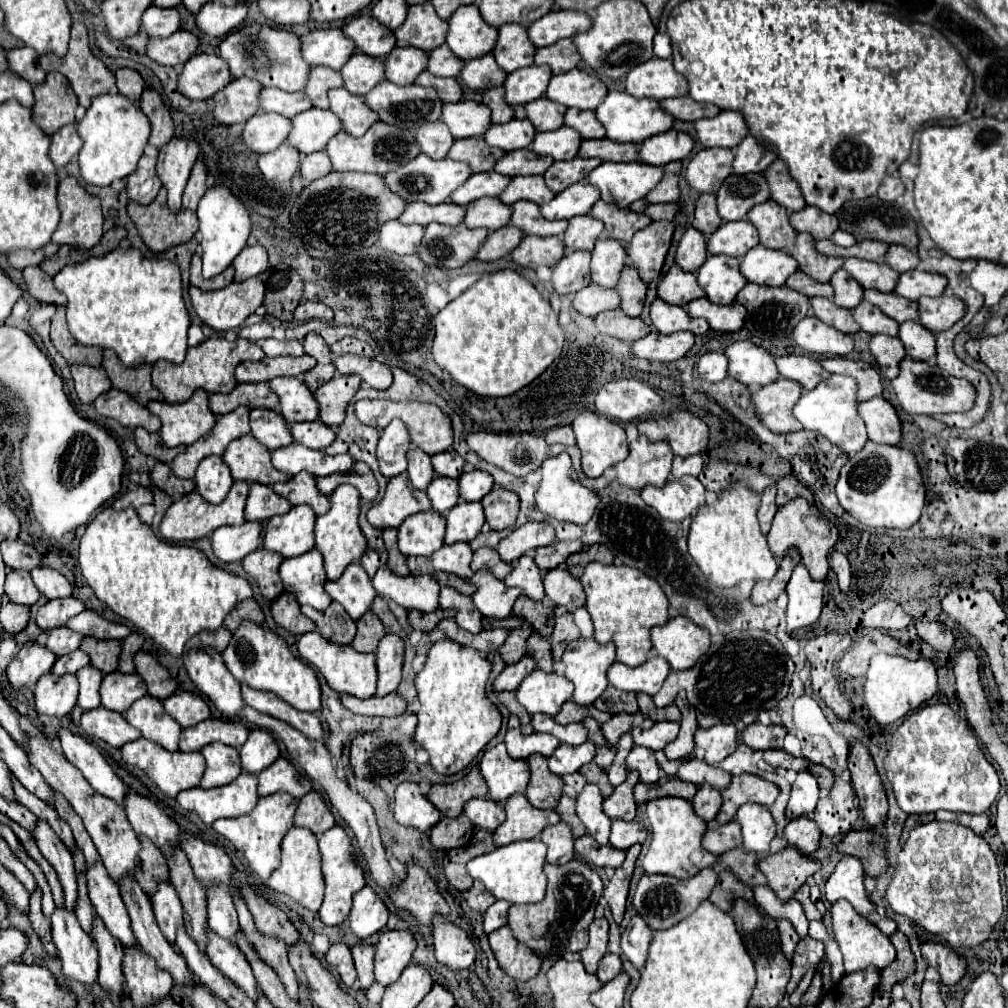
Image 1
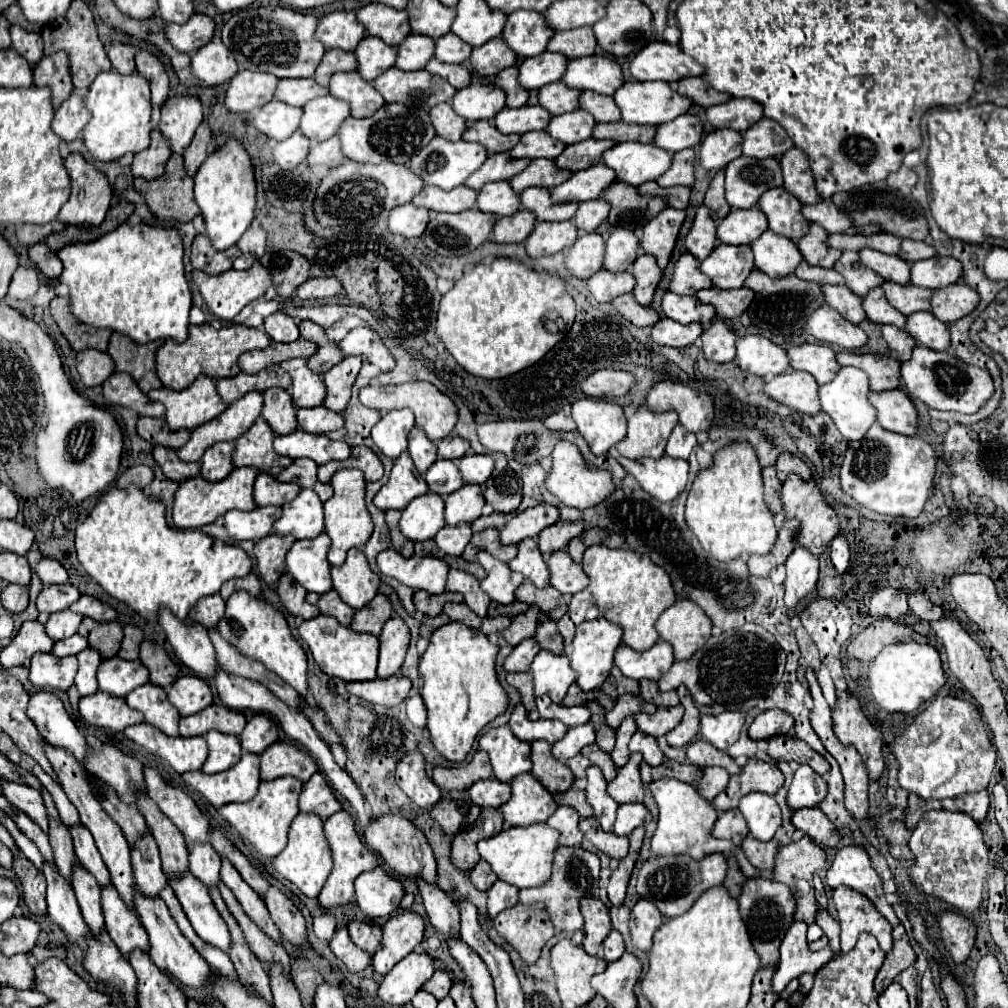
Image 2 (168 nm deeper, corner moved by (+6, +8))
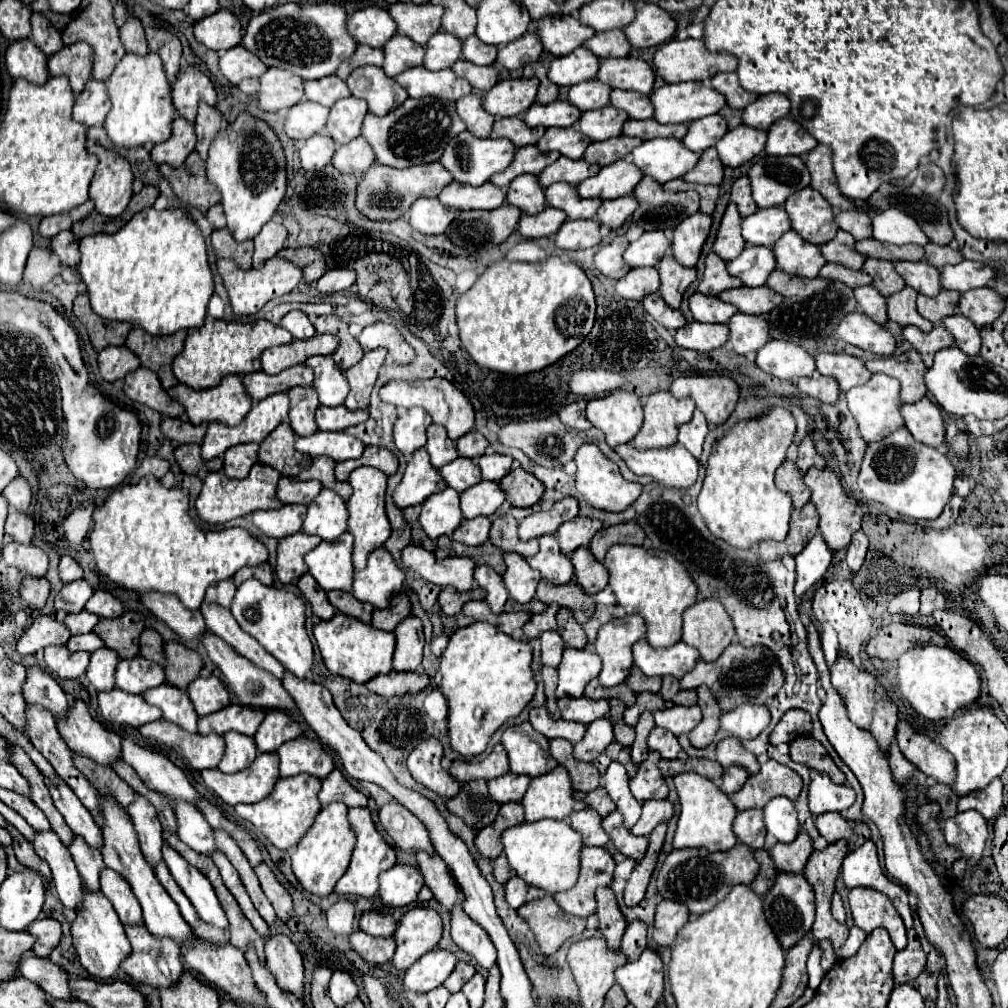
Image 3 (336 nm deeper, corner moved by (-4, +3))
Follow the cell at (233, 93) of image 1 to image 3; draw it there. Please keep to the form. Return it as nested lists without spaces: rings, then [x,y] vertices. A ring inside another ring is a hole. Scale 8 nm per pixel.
[[[268,68],[260,76],[258,108],[264,112],[280,112],[292,108],[302,100],[302,78],[288,74],[288,70]]]

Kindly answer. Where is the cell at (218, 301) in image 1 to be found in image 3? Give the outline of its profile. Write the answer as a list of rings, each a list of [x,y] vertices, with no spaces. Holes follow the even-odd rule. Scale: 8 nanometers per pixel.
[[[278,256],[270,258],[264,264],[264,268],[260,268],[260,270],[254,270],[254,268],[252,270],[240,270],[232,260],[218,260],[216,266],[218,266],[218,274],[222,276],[224,288],[228,292],[228,300],[230,300],[232,312],[236,316],[256,314],[268,300],[292,292],[300,284],[300,278],[302,278],[298,266],[292,266],[292,262],[282,260]]]

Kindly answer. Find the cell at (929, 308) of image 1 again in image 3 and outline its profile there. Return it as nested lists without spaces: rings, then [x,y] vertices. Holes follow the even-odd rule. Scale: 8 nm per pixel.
[[[984,286],[984,288],[964,292],[958,300],[956,314],[962,314],[964,318],[972,320],[980,328],[980,326],[992,324],[994,318],[1000,316],[1002,308],[1004,308],[1004,302],[1000,302],[1000,294]]]

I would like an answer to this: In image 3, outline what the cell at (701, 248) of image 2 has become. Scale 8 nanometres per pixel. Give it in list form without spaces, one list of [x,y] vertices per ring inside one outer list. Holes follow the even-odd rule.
[[[728,204],[724,216],[722,216],[722,222],[720,222],[720,228],[718,228],[718,234],[716,234],[716,240],[714,240],[714,246],[712,250],[724,260],[732,260],[736,258],[742,248],[746,246],[742,234],[740,234],[740,216],[738,216],[738,210],[736,206]]]

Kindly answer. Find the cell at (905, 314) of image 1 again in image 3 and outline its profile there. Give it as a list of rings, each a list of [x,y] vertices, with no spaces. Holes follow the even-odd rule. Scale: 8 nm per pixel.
[[[942,290],[938,296],[930,298],[930,296],[918,296],[916,306],[918,306],[918,314],[924,316],[926,320],[930,320],[932,324],[940,322],[940,318],[952,316],[956,302],[958,302],[960,294],[958,292],[950,292],[950,290]]]

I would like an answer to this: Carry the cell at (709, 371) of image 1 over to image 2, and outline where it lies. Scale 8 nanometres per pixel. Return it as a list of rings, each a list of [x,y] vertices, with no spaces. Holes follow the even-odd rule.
[[[714,321],[704,333],[702,333],[702,351],[708,361],[726,363],[732,361],[736,355],[736,333],[730,325],[724,321]]]

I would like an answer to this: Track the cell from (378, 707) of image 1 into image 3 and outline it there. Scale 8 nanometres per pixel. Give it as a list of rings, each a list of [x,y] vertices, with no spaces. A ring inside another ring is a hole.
[[[390,672],[386,676],[376,676],[372,678],[366,688],[374,694],[380,694],[382,698],[394,698],[394,696],[404,696],[404,694],[414,694],[420,692],[428,686],[428,676],[414,674],[414,672],[404,672],[396,674]]]

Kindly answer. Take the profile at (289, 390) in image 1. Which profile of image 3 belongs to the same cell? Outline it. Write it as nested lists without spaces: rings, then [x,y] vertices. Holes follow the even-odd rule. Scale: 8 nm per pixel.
[[[312,356],[304,362],[314,372],[312,388],[318,394],[322,406],[340,406],[348,396],[348,382],[342,372],[336,370],[330,356]]]

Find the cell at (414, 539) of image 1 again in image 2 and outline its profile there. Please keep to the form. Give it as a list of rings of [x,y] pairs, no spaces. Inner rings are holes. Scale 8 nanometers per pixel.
[[[426,493],[410,501],[400,519],[402,533],[412,541],[432,539],[444,525],[444,499],[436,493]]]

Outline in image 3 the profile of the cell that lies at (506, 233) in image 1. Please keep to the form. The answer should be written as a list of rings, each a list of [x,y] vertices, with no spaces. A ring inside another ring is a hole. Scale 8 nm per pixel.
[[[546,206],[540,214],[536,216],[528,216],[528,214],[522,214],[520,222],[518,222],[518,232],[528,238],[528,240],[534,240],[534,238],[548,238],[548,236],[554,236],[556,230],[560,228],[560,224],[564,222],[564,212],[552,208],[552,206]]]

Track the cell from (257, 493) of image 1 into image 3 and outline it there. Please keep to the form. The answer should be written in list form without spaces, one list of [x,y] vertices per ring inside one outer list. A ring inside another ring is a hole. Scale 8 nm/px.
[[[282,476],[278,482],[278,488],[276,488],[276,498],[282,504],[310,504],[318,496],[320,490],[322,490],[322,486],[316,480],[302,482],[298,478]],[[306,496],[312,496],[312,498],[306,498]]]

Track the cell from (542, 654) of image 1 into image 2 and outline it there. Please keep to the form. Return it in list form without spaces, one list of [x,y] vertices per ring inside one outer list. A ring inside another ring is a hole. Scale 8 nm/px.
[[[540,613],[540,621],[538,621],[538,629],[536,629],[536,641],[540,643],[542,649],[548,649],[556,655],[564,651],[564,641],[562,641],[562,635],[558,633],[556,621],[552,621],[546,613]]]

